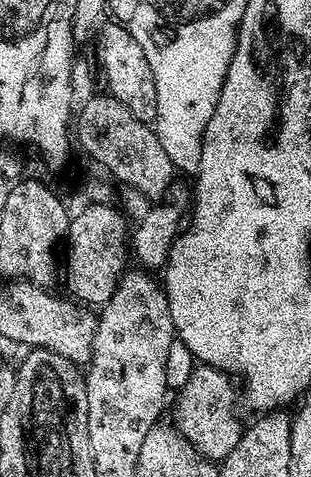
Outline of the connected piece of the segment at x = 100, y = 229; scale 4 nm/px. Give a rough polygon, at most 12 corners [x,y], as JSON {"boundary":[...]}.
{"boundary":[[88,202],[67,228],[67,287],[111,300],[129,259],[129,220]]}

